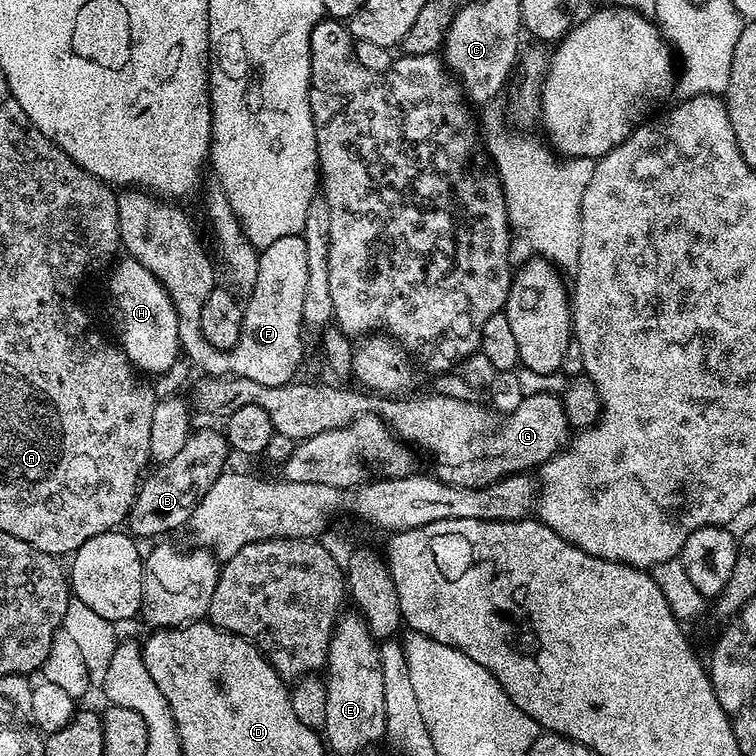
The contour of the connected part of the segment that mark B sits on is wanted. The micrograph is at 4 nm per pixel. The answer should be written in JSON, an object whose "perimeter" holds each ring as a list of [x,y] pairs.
{"perimeter":[[[208,428],[201,432],[193,431],[186,438],[186,446],[182,446],[176,457],[170,458],[170,462],[153,467],[143,477],[136,498],[132,501],[131,531],[137,537],[160,536],[163,532],[172,532],[175,528],[182,527],[183,524],[185,527],[202,502],[206,490],[210,490],[210,486],[214,486],[216,479],[226,471],[227,464],[224,463],[228,456],[230,457],[230,449],[223,431],[211,432]]]}

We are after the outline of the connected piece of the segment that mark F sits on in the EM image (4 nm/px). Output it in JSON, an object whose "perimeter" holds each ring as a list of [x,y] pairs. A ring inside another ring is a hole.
{"perimeter":[[[124,190],[116,197],[118,202],[118,226],[120,227],[120,242],[123,251],[131,259],[142,262],[158,282],[170,294],[178,314],[178,338],[183,359],[187,360],[193,369],[205,377],[237,376],[260,382],[264,386],[278,387],[289,384],[297,379],[296,371],[300,368],[300,359],[304,356],[304,311],[302,310],[302,294],[306,294],[306,242],[303,235],[278,238],[278,242],[261,249],[258,255],[258,272],[255,284],[250,289],[249,300],[245,301],[242,333],[232,348],[226,351],[218,350],[218,346],[210,346],[206,342],[206,334],[202,334],[202,302],[206,302],[210,291],[208,275],[212,272],[212,264],[200,244],[192,244],[196,240],[196,232],[183,212],[183,207],[152,195],[147,190]]]}

